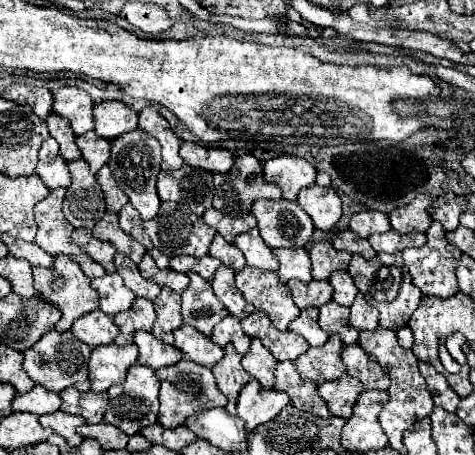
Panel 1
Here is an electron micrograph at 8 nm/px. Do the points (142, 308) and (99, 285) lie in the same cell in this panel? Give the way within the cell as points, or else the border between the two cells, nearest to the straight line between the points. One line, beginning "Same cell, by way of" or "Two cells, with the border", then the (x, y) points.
Two cells, with the border (113, 318), (115, 315), (118, 315), (119, 313), (122, 313), (123, 311), (130, 309), (131, 305), (133, 305), (133, 303), (136, 301), (136, 298)

